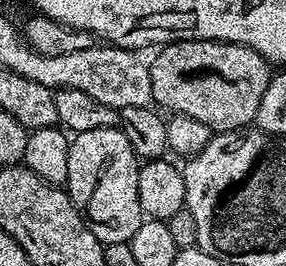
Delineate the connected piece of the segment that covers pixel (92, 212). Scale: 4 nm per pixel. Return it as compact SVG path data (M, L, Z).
M101 127L81 131L71 137L69 175L65 182L71 201L83 214L89 231L104 246L133 239L137 227L145 220L141 199L137 195L140 158L135 156L129 139L118 127Z

